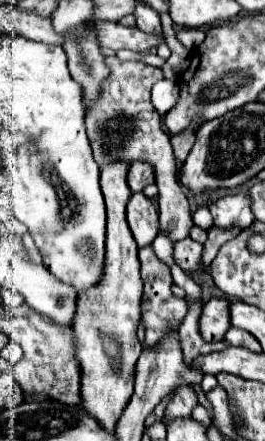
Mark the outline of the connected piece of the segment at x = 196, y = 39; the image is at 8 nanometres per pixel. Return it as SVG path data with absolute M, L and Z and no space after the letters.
M178 28L176 30L176 38L184 48L196 50L204 40L204 32L202 30L194 30L194 28Z

